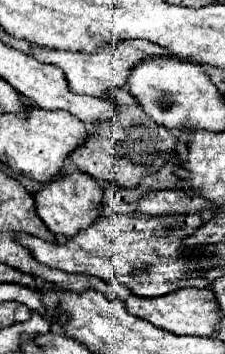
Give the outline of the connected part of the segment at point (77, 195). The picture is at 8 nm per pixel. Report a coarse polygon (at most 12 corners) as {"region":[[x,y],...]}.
{"region":[[81,170],[61,172],[33,194],[55,236],[101,216],[101,186]]}

